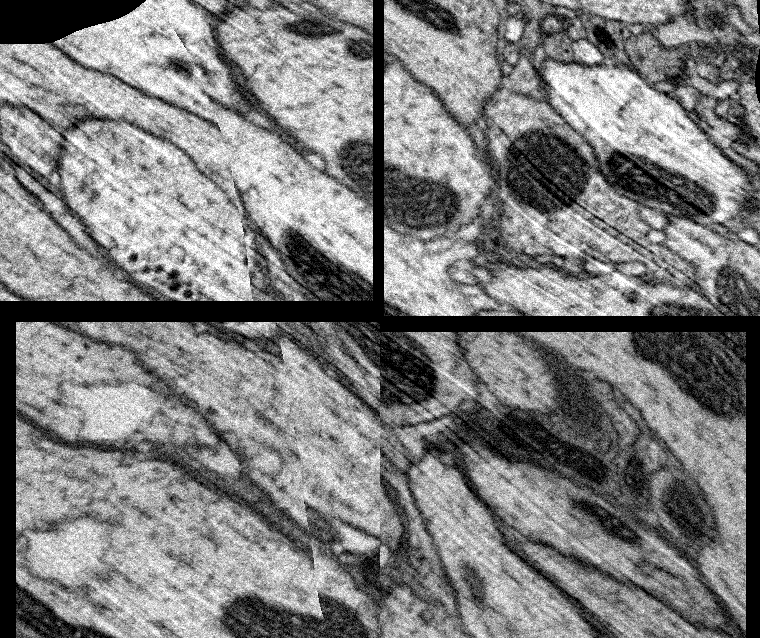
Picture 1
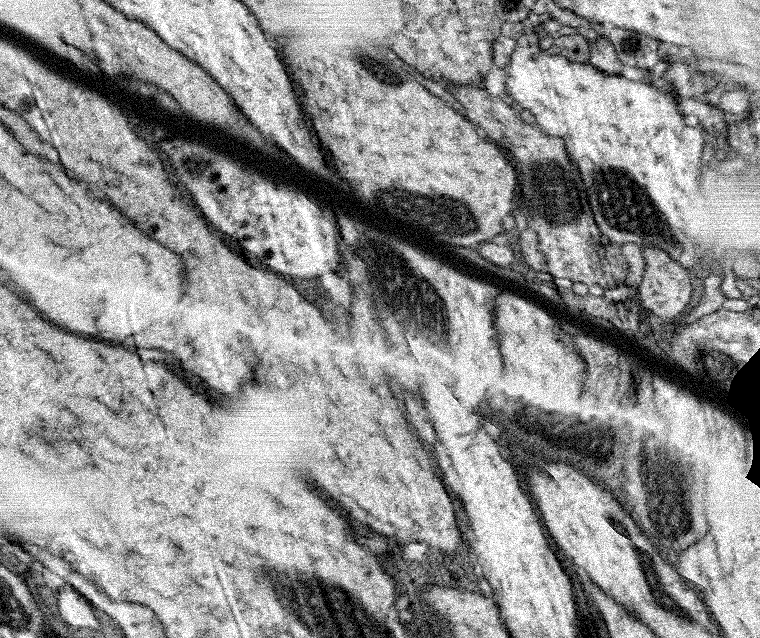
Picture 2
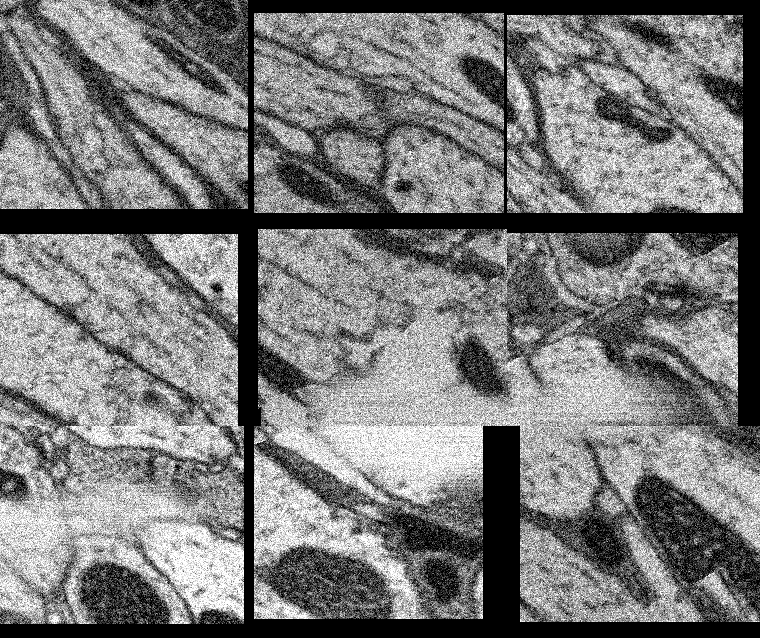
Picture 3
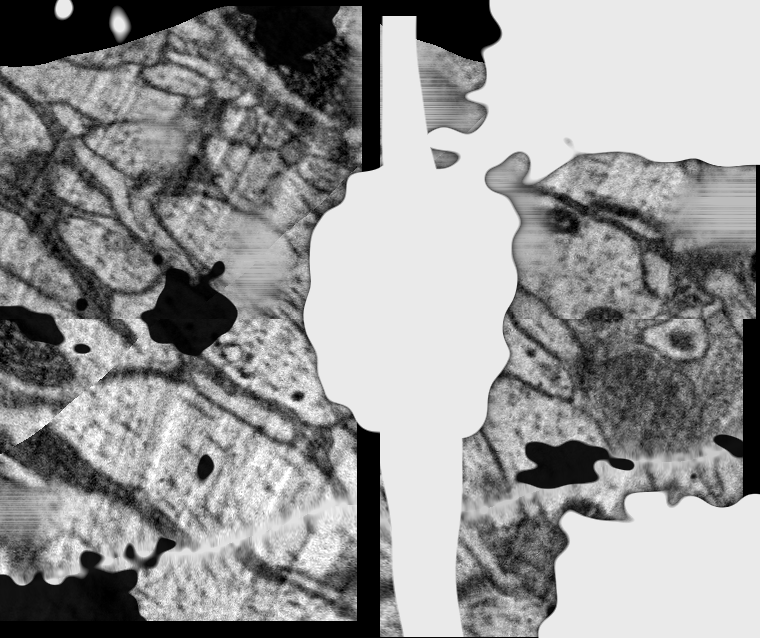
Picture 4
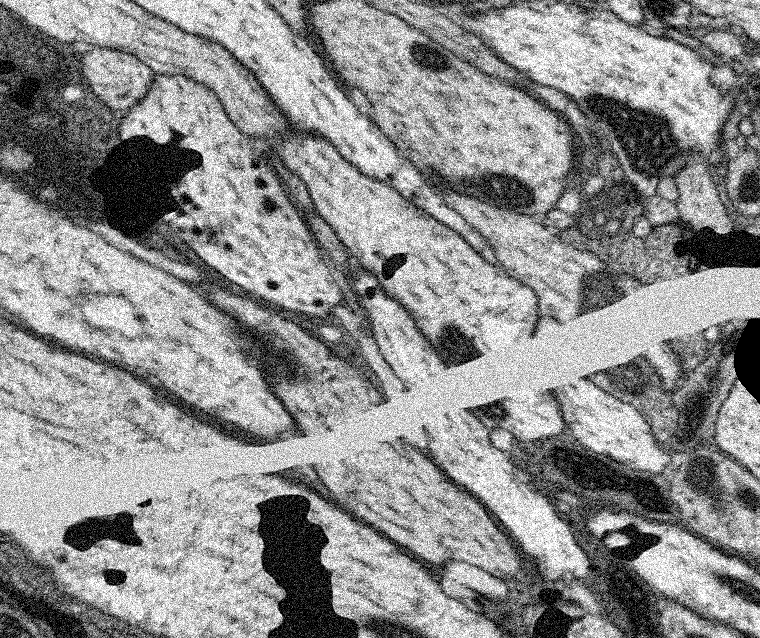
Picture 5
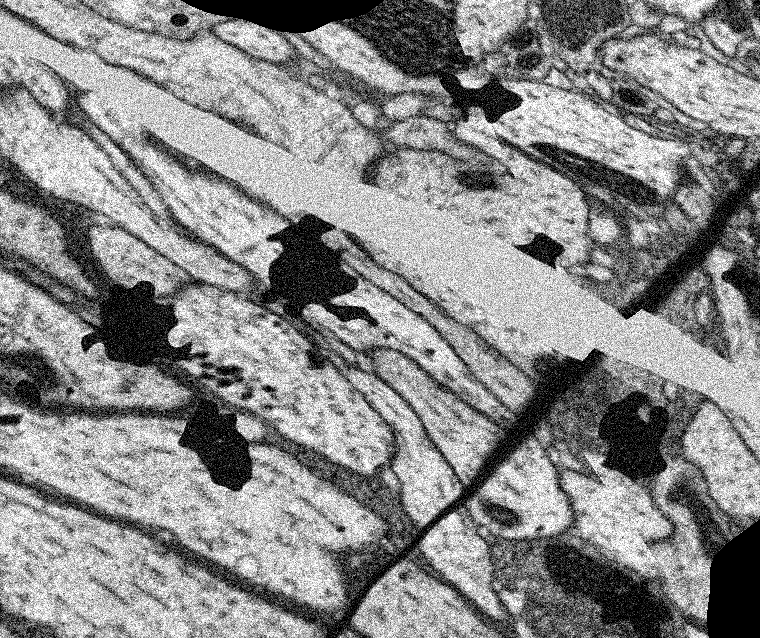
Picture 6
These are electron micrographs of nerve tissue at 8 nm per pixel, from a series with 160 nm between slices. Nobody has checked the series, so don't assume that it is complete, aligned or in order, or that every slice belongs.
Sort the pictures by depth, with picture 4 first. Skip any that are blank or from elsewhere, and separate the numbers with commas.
4, 6, 5, 2, 1, 3

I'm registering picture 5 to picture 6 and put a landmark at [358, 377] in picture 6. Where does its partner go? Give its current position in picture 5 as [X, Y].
[320, 228]

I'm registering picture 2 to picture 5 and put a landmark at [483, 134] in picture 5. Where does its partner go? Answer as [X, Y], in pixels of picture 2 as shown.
[452, 171]

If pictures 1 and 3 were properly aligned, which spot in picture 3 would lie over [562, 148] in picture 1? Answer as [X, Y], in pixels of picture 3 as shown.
[133, 582]

